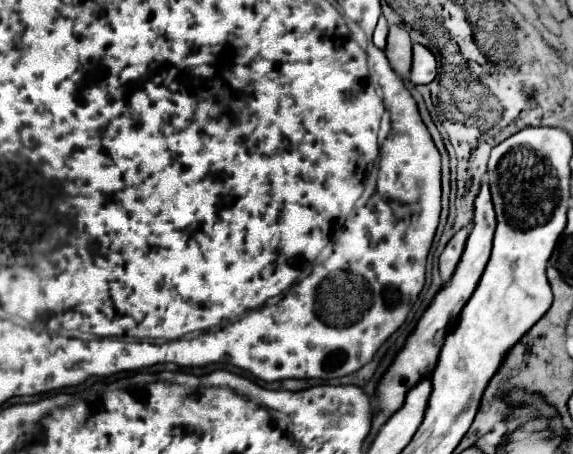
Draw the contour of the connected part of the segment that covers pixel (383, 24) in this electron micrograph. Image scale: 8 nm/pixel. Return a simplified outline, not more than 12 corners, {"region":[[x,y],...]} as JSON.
{"region":[[381,16],[373,34],[373,44],[385,48],[389,24]]}

